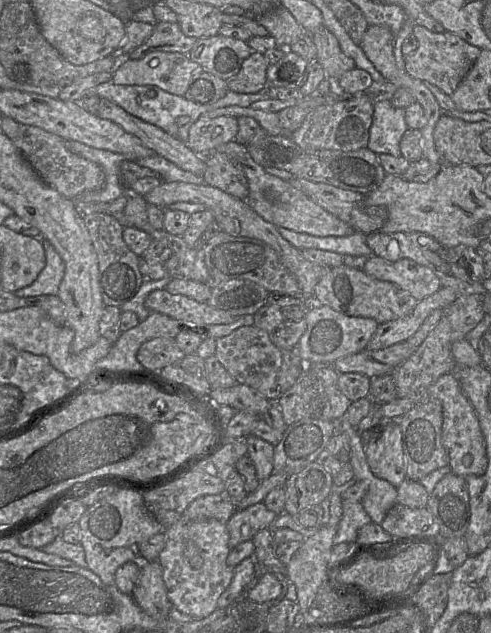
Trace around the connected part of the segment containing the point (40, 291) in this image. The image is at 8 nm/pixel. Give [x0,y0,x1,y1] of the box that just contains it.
[16,239,65,296]

